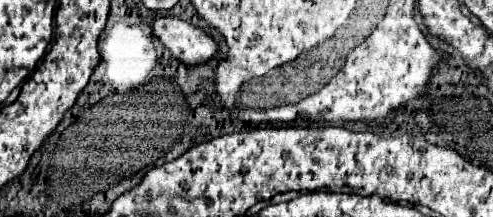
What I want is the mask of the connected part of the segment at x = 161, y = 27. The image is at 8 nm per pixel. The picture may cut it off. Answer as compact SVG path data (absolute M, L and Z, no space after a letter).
M156 18L152 28L162 44L188 66L204 64L218 54L218 44L210 34L180 18Z

